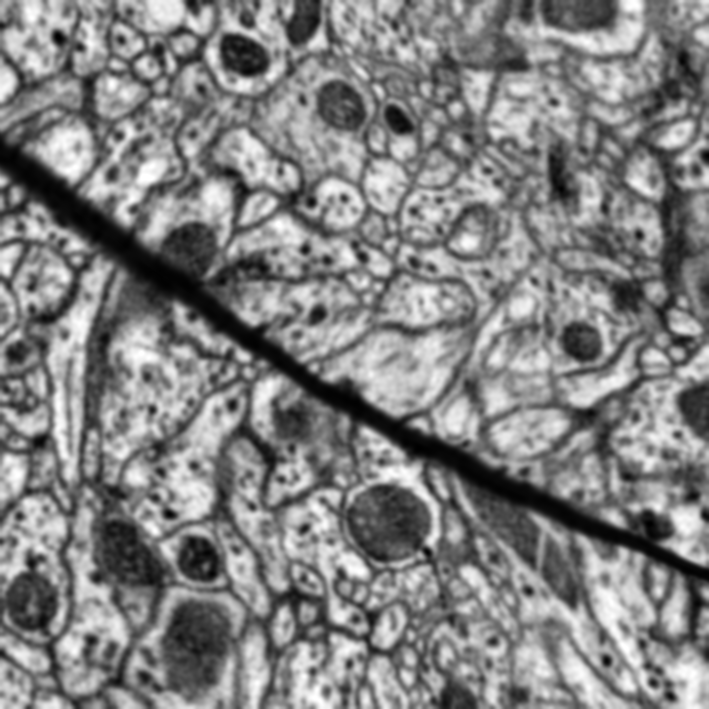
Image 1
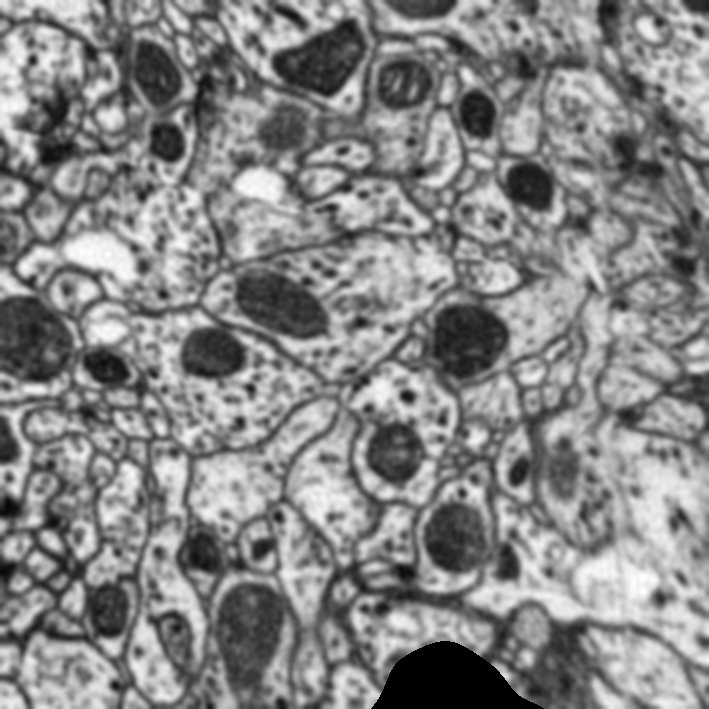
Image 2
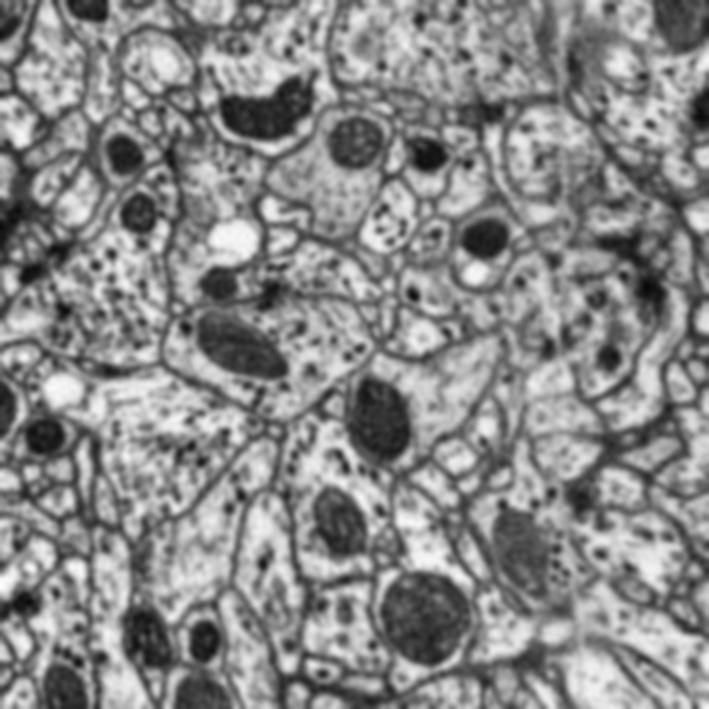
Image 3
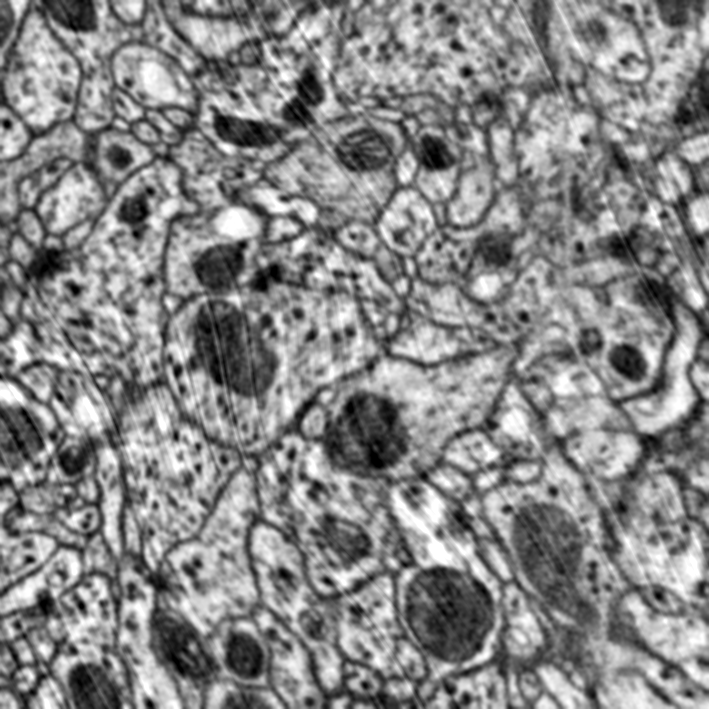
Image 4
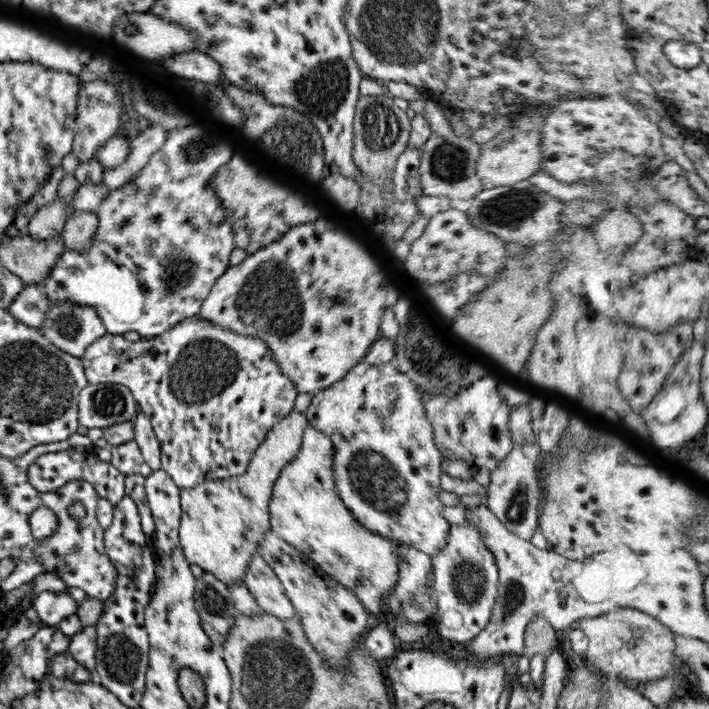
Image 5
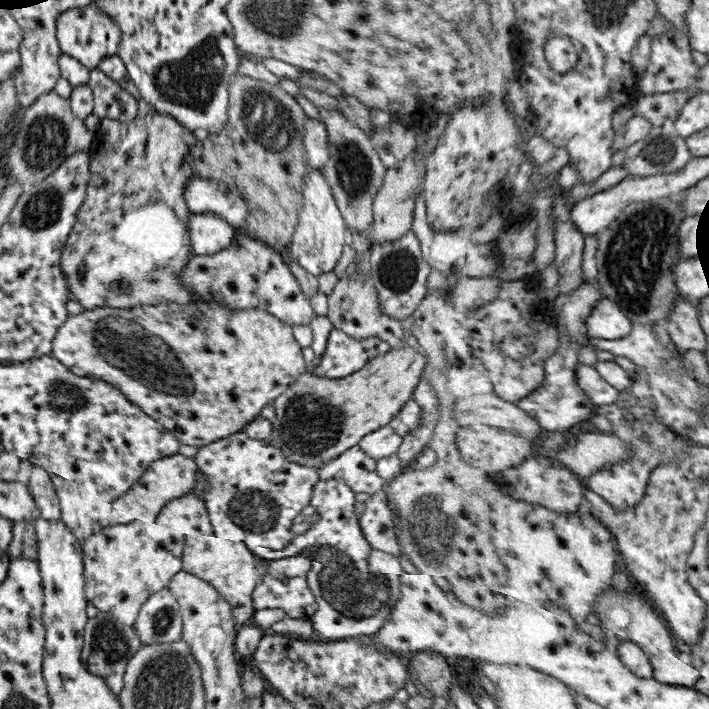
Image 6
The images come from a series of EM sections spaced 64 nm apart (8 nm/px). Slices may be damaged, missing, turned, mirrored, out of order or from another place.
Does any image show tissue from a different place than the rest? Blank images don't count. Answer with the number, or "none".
none

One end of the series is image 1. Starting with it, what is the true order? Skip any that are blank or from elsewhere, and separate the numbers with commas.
1, 4, 3, 6, 2, 5

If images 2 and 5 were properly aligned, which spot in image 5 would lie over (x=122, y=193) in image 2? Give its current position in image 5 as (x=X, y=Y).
(x=109, y=222)

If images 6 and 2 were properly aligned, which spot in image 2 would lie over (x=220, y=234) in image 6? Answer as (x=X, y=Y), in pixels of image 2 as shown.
(x=326, y=184)

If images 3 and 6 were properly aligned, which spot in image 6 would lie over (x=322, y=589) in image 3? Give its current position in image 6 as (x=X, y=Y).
(x=267, y=563)

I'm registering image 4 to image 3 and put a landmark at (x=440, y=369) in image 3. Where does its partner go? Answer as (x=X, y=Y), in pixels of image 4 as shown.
(x=453, y=372)

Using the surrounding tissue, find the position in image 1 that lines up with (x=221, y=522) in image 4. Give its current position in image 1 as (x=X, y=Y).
(x=200, y=432)

